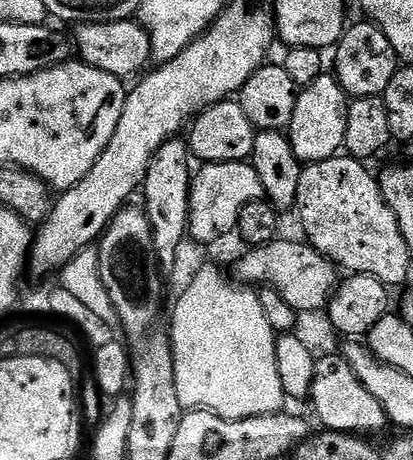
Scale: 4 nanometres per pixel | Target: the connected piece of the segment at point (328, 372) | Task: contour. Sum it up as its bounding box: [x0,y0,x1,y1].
[309,355,387,438]

